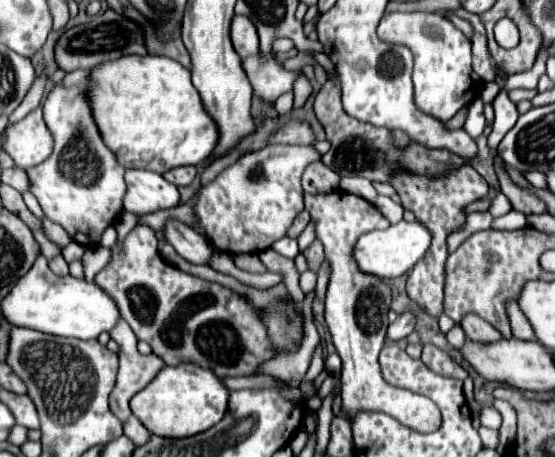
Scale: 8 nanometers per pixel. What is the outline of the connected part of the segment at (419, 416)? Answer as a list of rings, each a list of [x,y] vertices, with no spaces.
[[[304,194],[306,210],[316,222],[316,238],[324,244],[324,254],[330,260],[330,284],[326,292],[326,324],[332,334],[332,342],[342,358],[342,374],[340,374],[340,396],[342,396],[342,414],[354,420],[360,412],[382,412],[394,416],[400,424],[410,430],[428,434],[440,428],[440,410],[438,406],[412,390],[396,388],[384,382],[380,374],[378,354],[384,346],[386,328],[388,328],[388,310],[390,310],[390,288],[374,276],[366,276],[358,272],[350,252],[358,236],[388,228],[390,222],[382,216],[382,212],[370,204],[368,200],[348,194]]]

